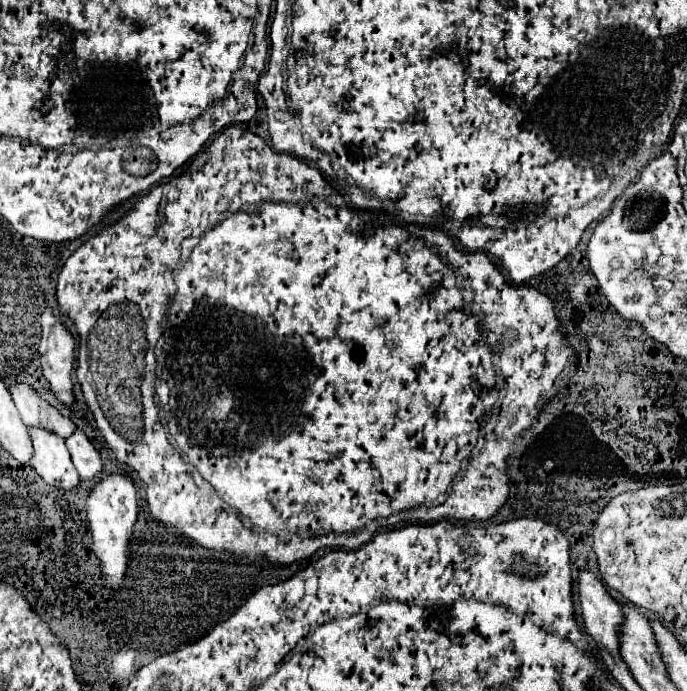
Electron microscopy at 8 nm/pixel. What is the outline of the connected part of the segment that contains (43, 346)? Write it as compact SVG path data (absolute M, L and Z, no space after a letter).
M46 306L42 312L42 338L40 338L40 366L44 378L50 382L50 390L70 406L74 402L72 396L72 364L74 364L74 346L76 338L64 326L60 318L56 318L54 310Z

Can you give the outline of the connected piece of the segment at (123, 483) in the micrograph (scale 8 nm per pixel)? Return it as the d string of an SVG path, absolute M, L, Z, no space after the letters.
M112 472L104 478L100 478L88 492L86 498L86 512L88 512L88 524L94 538L92 550L100 558L102 572L106 576L106 586L118 588L124 582L124 572L128 564L128 540L132 536L132 526L136 522L138 514L138 500L136 500L136 488L130 480L130 476L122 472Z

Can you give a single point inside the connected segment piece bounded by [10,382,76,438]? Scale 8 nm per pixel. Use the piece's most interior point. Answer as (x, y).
(35, 411)

